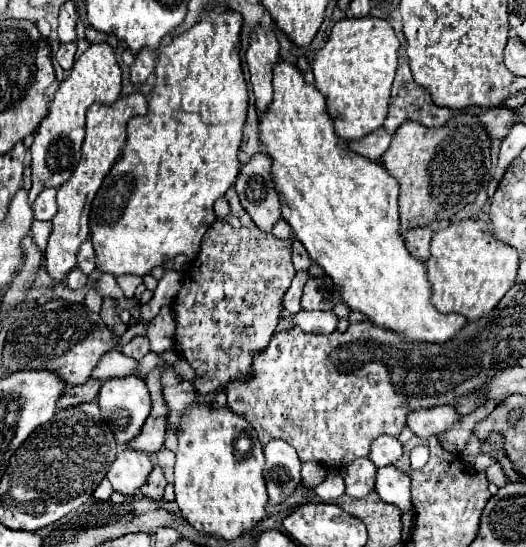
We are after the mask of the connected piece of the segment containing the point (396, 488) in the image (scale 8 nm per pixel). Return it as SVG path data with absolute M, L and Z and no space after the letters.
M384 466L376 472L374 490L380 494L384 502L398 506L400 510L410 510L410 478L402 474L396 466Z

